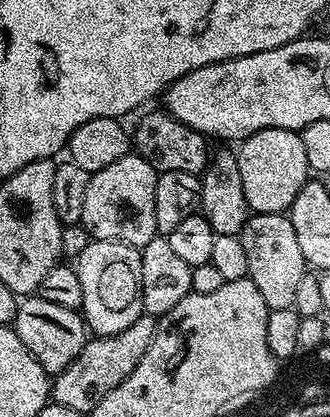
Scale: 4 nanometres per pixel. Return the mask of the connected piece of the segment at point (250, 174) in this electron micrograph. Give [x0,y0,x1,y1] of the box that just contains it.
[237,128,311,213]

